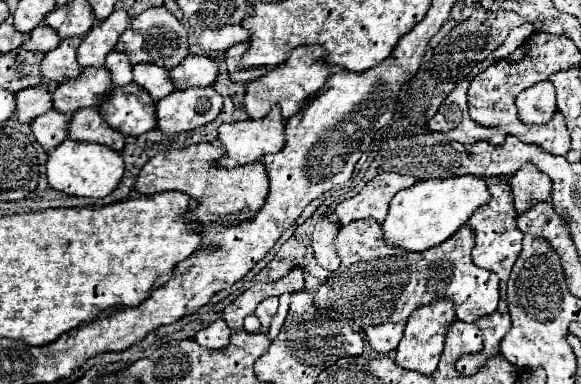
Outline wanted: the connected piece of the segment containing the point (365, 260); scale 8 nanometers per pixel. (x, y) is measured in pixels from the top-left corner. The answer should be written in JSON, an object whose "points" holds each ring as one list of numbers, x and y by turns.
{"points":[[361,219,351,225,341,227,339,235,341,239,335,241,337,253,341,257,341,267,335,271,331,279,327,279,325,285,317,289,317,307,331,307,335,311,335,319,353,319,355,317,355,327,361,327,363,333,367,335,367,341,371,343,375,353,391,353,397,349,405,323,409,315,419,307,427,305,435,299,451,297,457,307,457,319,465,323,473,323,475,319,489,315,491,311,497,309,499,303,499,278,492,271,479,269,471,261,471,249,475,245,475,233,469,225,463,225,455,237,449,241,443,241,439,247,431,247,421,253,405,251,399,247,389,247,383,239,383,229,377,221,371,219]]}

